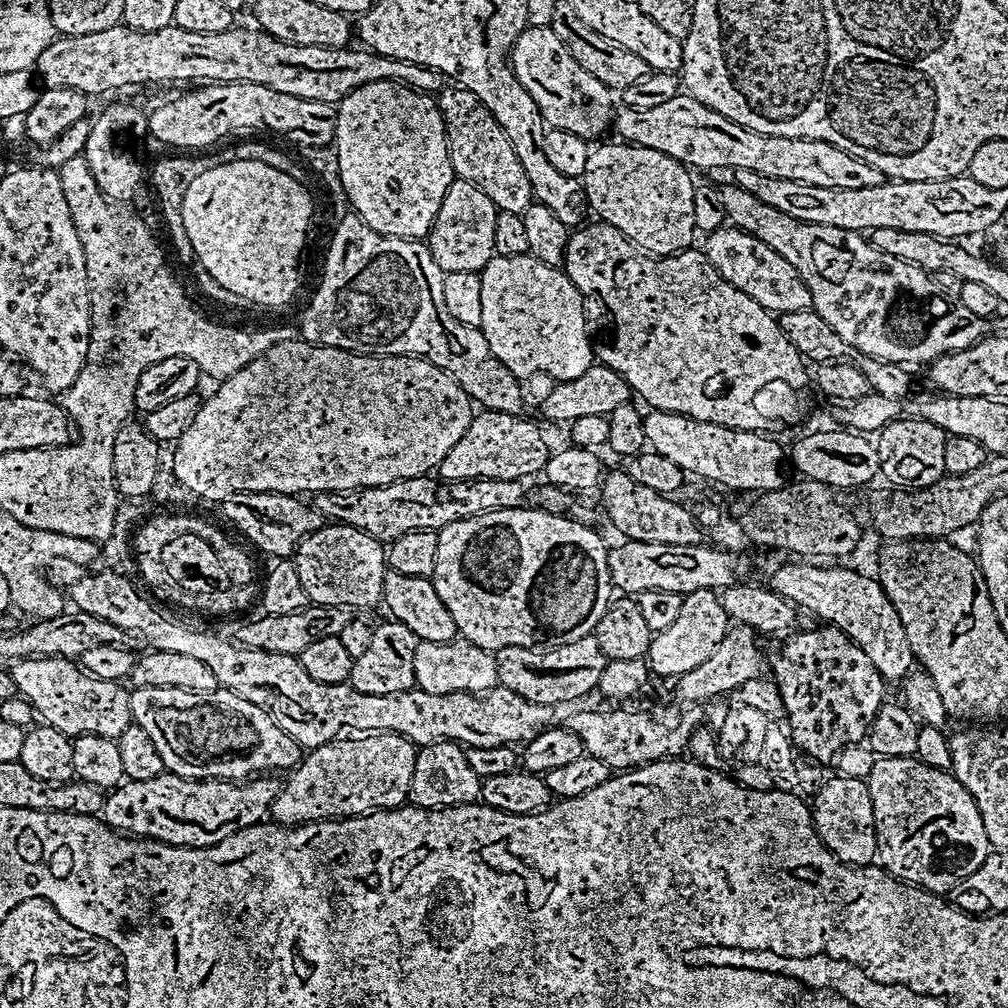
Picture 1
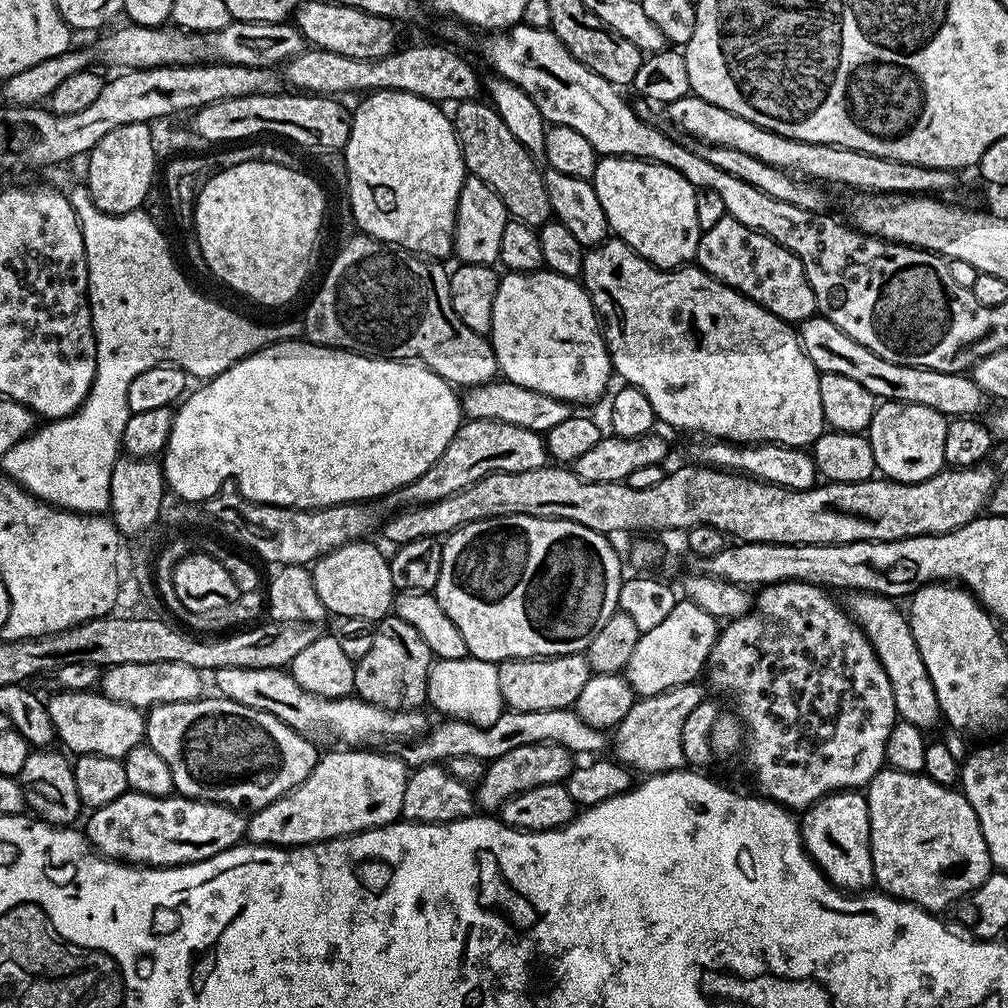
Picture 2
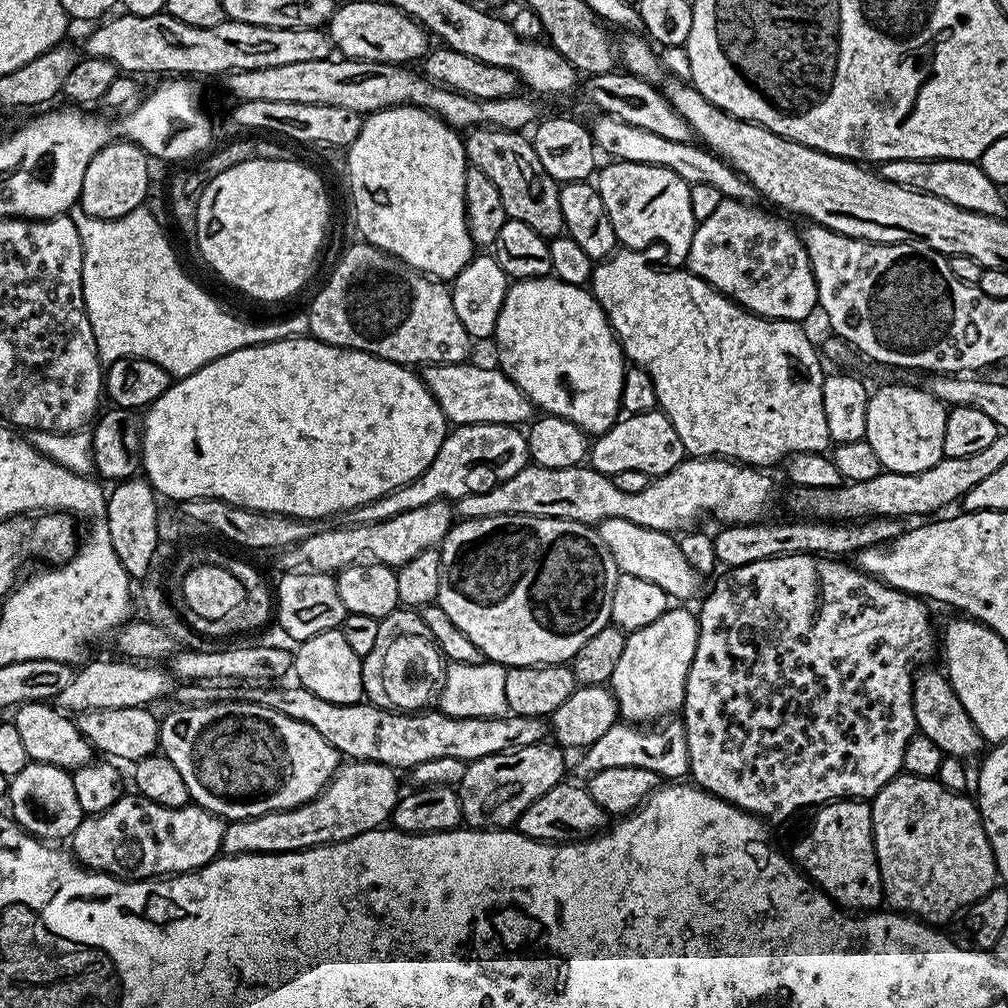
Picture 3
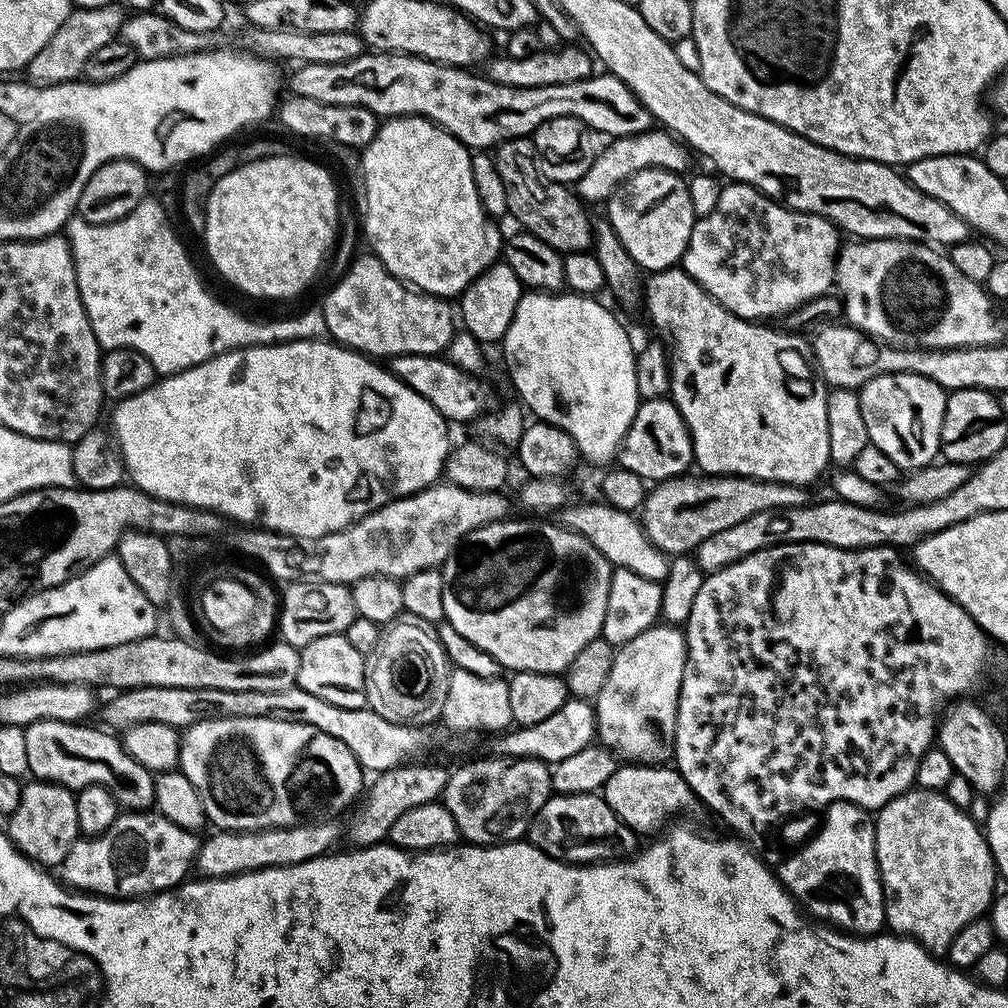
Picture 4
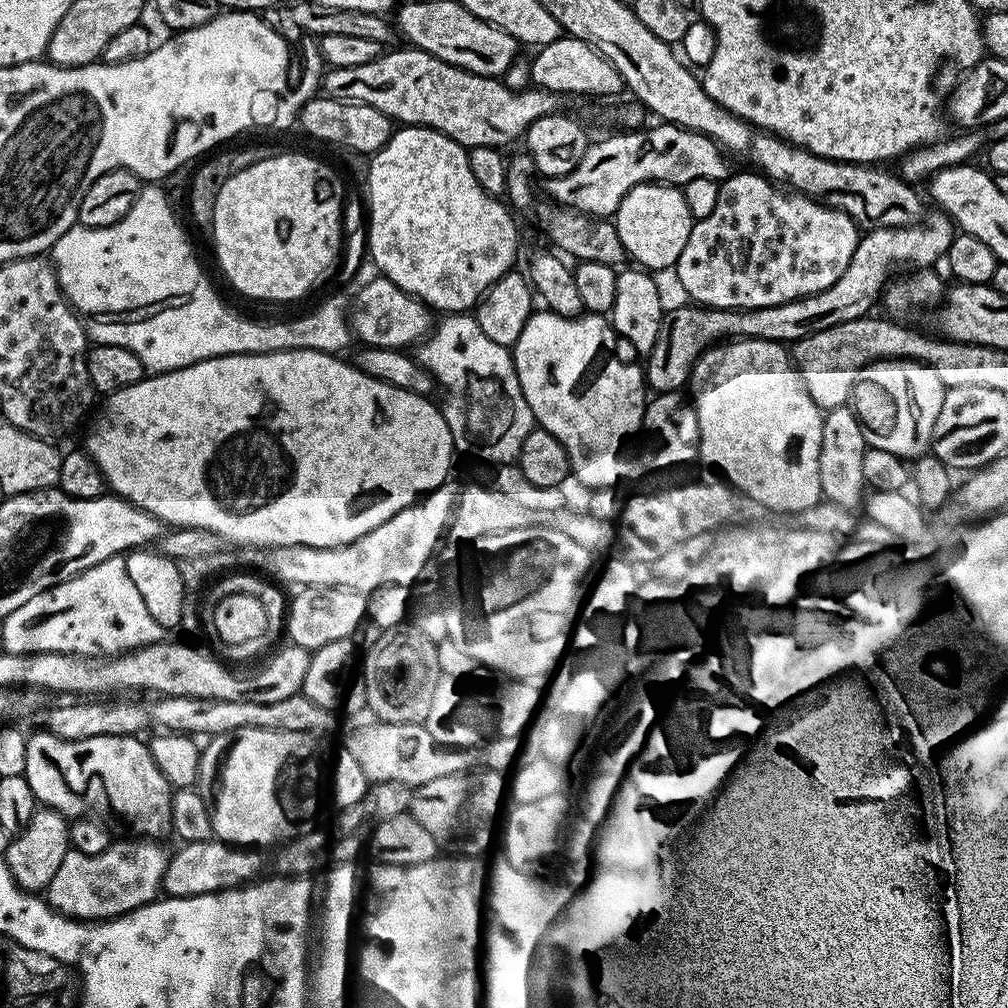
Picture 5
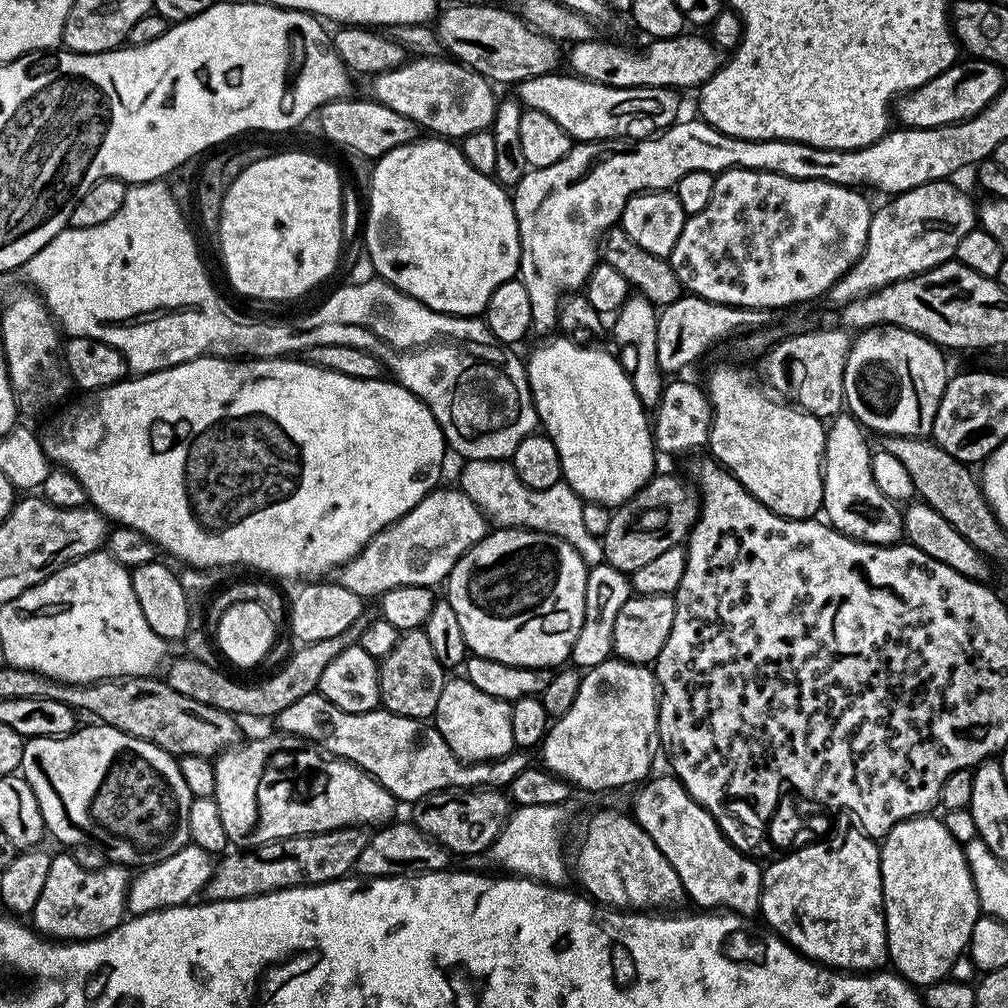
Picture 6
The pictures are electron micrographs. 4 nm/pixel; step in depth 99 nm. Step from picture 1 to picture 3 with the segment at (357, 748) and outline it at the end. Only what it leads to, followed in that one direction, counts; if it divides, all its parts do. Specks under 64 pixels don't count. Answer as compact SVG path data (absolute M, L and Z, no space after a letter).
M368 760L341 763L331 782L310 803L281 812L267 812L258 818L231 821L224 830L223 855L257 856L258 854L301 852L307 848L321 848L324 844L337 844L363 832L379 828L391 817L396 808L398 799L396 776L397 773L387 764L372 764Z

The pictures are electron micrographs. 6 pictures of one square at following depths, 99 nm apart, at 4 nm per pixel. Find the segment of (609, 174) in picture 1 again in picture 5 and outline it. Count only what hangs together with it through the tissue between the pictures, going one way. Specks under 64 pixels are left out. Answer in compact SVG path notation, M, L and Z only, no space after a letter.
M653 182L634 186L624 195L614 213L614 223L625 253L631 259L633 256L636 259L633 261L639 267L657 270L671 269L675 265L682 254L682 246L686 246L686 238L690 238L694 221L690 206L686 206L686 198L679 187Z

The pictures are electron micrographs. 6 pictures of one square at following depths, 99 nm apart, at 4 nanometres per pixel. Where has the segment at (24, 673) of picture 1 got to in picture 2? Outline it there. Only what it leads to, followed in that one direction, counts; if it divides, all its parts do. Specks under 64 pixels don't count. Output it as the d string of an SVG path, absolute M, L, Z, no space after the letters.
M56 690L53 693L53 696L47 697L46 700L48 713L52 724L56 727L58 740L65 744L63 747L69 753L82 756L102 754L119 760L130 754L134 746L145 743L146 716L141 709L111 700L99 690L80 692Z

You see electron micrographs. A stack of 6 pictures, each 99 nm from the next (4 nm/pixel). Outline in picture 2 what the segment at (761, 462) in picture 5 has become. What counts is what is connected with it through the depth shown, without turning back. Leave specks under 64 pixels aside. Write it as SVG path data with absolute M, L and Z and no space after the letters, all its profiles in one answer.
M609 238L585 251L582 283L584 291L592 299L592 308L600 322L604 344L612 359L613 373L617 377L620 375L625 385L642 390L642 394L650 398L650 406L654 406L654 414L661 425L669 424L670 427L681 428L684 432L701 432L701 437L732 441L738 445L784 444L787 448L811 446L826 430L822 414L822 393L818 390L820 373L800 347L797 329L789 321L779 320L773 312L768 312L748 300L741 292L735 292L720 280L715 280L699 266L681 266L671 270L656 268L648 260L643 260L625 240Z

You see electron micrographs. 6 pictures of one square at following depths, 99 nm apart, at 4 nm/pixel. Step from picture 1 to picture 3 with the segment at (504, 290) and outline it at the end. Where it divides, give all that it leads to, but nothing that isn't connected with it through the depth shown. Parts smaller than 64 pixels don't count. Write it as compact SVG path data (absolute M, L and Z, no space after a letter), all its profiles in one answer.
M555 278L519 280L509 287L506 294L506 302L502 304L502 314L498 316L498 326L494 337L494 345L496 344L496 356L498 367L501 372L505 372L507 376L515 382L519 388L524 391L529 400L541 413L549 416L557 416L558 418L566 418L570 422L574 422L574 426L578 426L583 432L589 434L599 434L606 432L616 423L622 412L620 399L622 398L622 386L624 385L624 373L626 371L626 357L624 349L619 340L616 338L615 332L612 331L612 325L608 323L608 316L604 313L604 308L596 297L592 295L587 287L578 284L567 284Z

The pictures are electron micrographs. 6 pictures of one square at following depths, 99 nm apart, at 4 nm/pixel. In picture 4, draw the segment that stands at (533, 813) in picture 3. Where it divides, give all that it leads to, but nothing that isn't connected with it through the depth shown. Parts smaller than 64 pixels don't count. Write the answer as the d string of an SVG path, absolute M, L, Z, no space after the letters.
M583 792L549 796L528 824L526 840L556 860L565 860L568 864L598 864L631 853L637 847L638 836L610 810L603 795Z

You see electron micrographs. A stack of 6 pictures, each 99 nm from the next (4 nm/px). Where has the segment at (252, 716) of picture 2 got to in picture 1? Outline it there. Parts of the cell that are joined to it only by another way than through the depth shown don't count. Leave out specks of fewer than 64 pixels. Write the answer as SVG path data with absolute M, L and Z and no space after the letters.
M133 687L130 692L130 706L134 723L142 726L146 734L150 734L158 754L162 754L165 769L173 776L181 776L187 780L247 782L265 774L276 774L272 772L287 773L302 759L300 743L283 732L274 722L274 718L266 714L266 710L227 690L198 694L177 688Z

